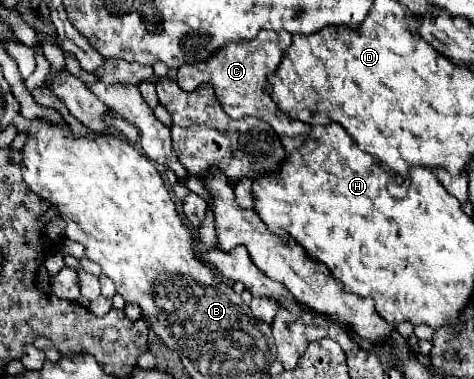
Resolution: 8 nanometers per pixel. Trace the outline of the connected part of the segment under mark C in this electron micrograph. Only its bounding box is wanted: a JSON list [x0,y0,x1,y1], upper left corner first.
[176,31,310,153]

